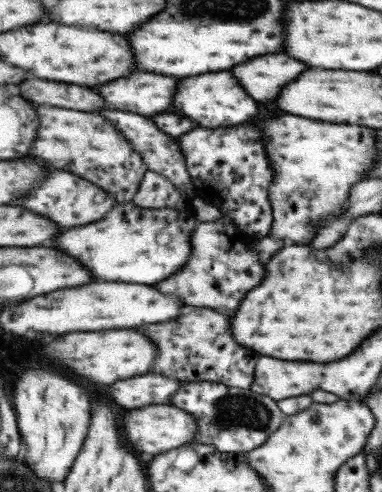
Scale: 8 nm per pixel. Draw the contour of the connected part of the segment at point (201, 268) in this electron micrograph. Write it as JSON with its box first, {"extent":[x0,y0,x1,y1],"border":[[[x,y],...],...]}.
{"extent":[159,215,266,310],"border":[[[222,215],[217,222],[199,223],[194,230],[195,252],[190,256],[189,263],[183,268],[183,272],[171,276],[171,280],[163,280],[159,288],[163,288],[163,292],[183,296],[183,300],[191,308],[205,306],[237,310],[247,292],[259,286],[265,276],[266,263],[259,255],[258,240],[254,233],[238,228],[229,216]]]}

